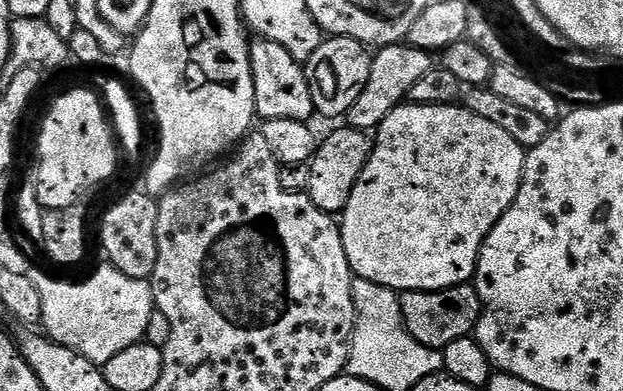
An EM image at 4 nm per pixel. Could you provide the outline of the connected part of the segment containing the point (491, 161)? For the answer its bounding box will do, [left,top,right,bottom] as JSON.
[339,101,526,293]

